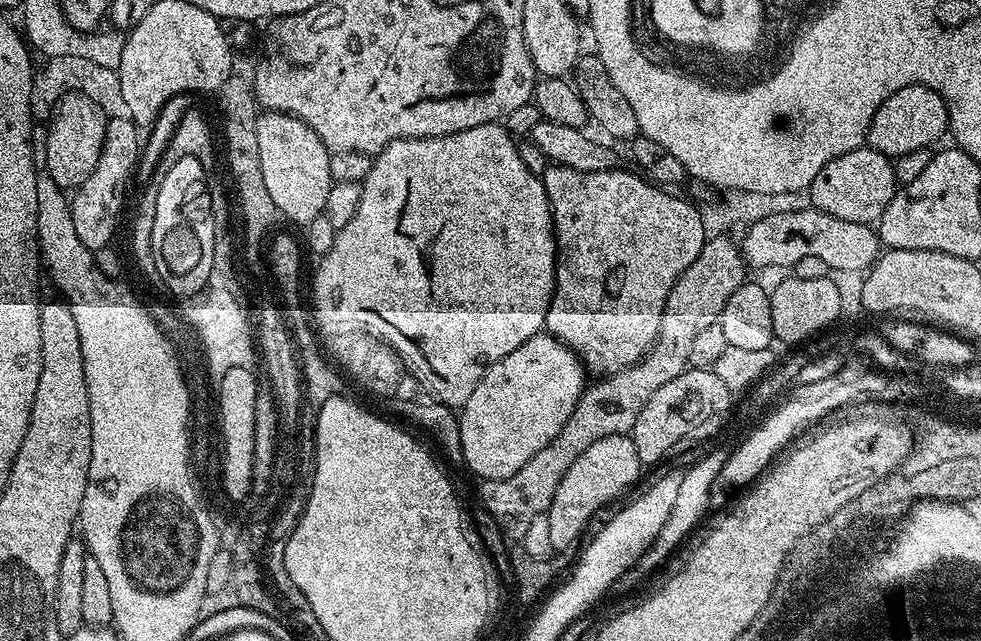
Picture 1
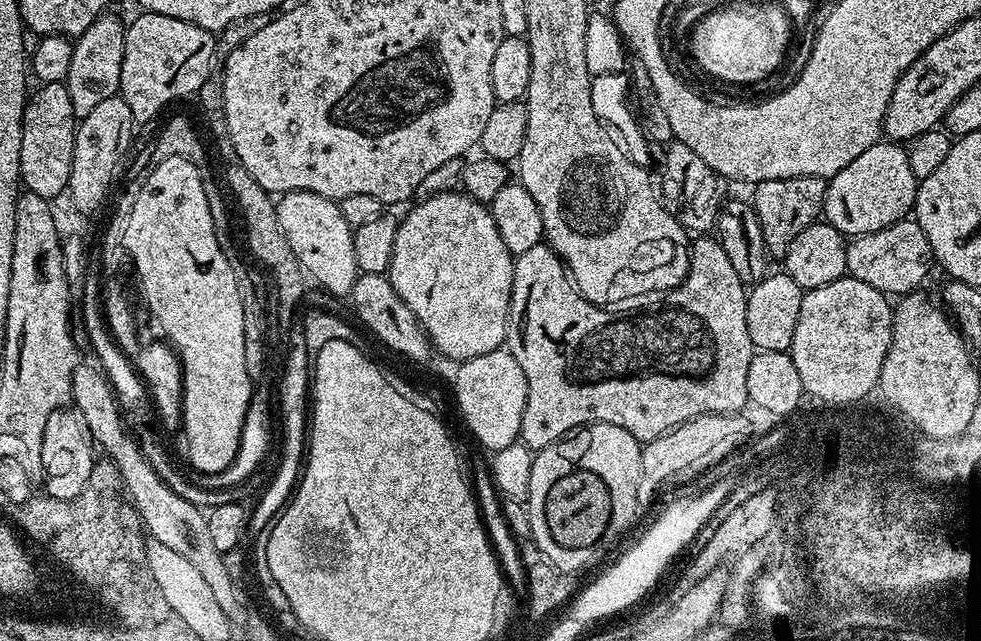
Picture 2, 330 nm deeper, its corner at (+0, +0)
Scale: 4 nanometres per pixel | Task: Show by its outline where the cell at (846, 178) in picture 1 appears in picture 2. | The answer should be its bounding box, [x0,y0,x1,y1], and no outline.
[823,142,918,238]

